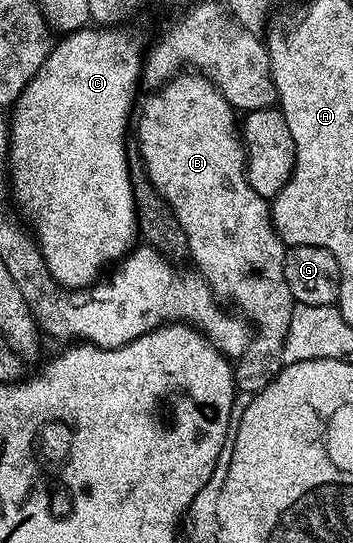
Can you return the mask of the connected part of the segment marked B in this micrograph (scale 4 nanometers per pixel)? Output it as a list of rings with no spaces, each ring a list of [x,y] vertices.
[[[178,73],[173,79],[166,80],[161,87],[157,88],[146,99],[146,104],[142,107],[142,116],[137,116],[136,127],[138,123],[138,151],[146,176],[150,179],[150,184],[160,193],[160,197],[164,197],[164,201],[171,209],[174,210],[176,221],[180,221],[180,229],[184,229],[186,234],[186,245],[188,248],[189,258],[194,259],[193,266],[199,275],[206,280],[206,284],[210,286],[211,291],[219,300],[225,301],[231,308],[237,309],[253,327],[253,335],[246,351],[241,352],[237,356],[234,368],[234,386],[239,392],[250,391],[249,393],[257,393],[264,390],[271,381],[273,381],[278,372],[282,370],[284,364],[282,362],[282,349],[285,345],[285,335],[289,331],[289,321],[292,317],[293,309],[296,304],[289,292],[288,284],[284,277],[284,265],[287,244],[274,231],[274,223],[270,220],[271,204],[267,200],[260,197],[260,193],[256,193],[252,189],[252,185],[246,180],[246,149],[242,145],[242,136],[240,134],[240,123],[236,118],[234,106],[222,96],[220,89],[212,80],[207,79],[201,73]]]

